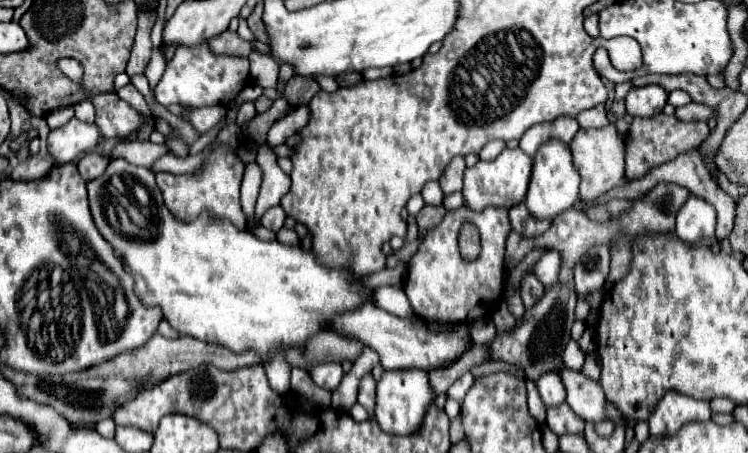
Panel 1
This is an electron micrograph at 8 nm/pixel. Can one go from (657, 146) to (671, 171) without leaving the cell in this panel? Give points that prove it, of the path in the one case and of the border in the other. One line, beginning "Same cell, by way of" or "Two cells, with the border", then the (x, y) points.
Two cells, with the border (626, 180), (634, 181), (640, 179), (650, 172), (652, 168), (674, 160), (683, 151), (699, 147)

